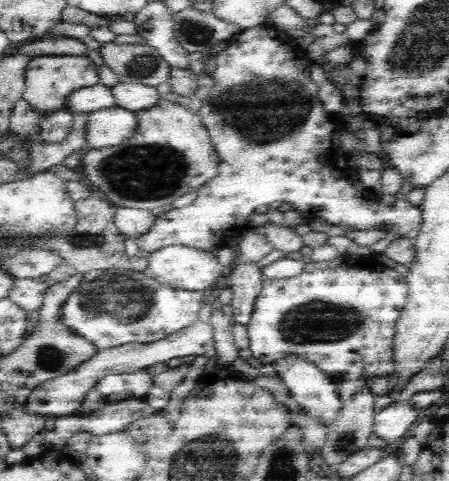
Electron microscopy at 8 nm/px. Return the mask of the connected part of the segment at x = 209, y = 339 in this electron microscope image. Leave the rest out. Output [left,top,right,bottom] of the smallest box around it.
[24,320,223,415]

